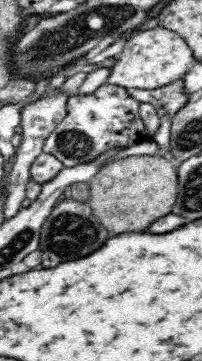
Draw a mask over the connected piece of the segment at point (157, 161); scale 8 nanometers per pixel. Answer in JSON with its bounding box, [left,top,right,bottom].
[88,154,178,231]

